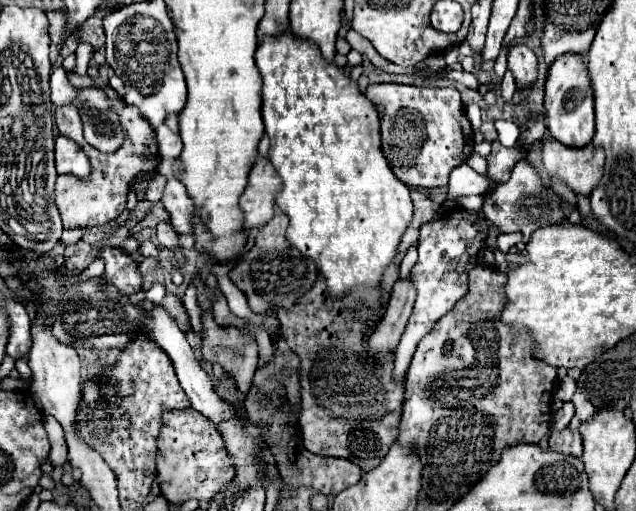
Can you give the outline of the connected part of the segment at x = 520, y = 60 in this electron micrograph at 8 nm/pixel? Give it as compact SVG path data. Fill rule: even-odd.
M518 43L518 45L510 47L508 69L512 71L518 89L532 87L536 83L536 79L538 79L538 61L536 61L536 55L526 45Z

